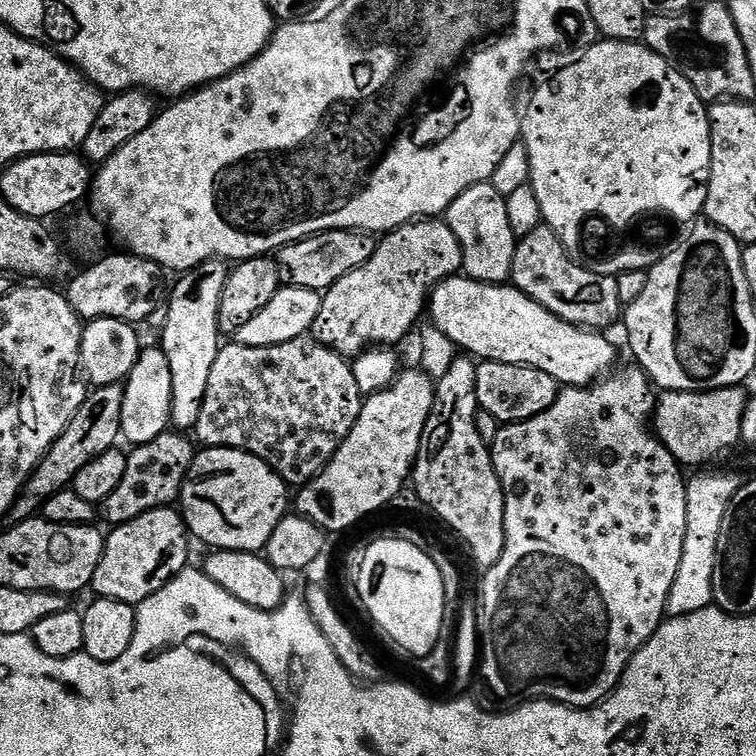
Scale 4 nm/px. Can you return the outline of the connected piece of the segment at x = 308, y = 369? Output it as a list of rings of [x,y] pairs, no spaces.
[[[311,335],[261,348],[229,342],[221,347],[218,358],[214,358],[194,436],[197,441],[201,440],[204,448],[233,448],[257,456],[269,464],[285,484],[303,486],[332,461],[338,446],[346,442],[350,430],[354,430],[354,422],[358,422],[361,403],[362,393],[352,373],[352,364]]]

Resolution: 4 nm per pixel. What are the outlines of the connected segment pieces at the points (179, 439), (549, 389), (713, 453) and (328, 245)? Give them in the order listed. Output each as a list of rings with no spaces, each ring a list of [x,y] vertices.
[[[176,430],[163,432],[154,442],[135,445],[128,452],[128,462],[126,464],[126,475],[122,478],[122,483],[106,498],[102,505],[102,516],[109,520],[109,525],[115,526],[134,522],[142,514],[146,514],[155,508],[167,508],[177,503],[180,491],[184,488],[184,480],[188,476],[188,471],[192,468],[192,458],[194,455],[193,441],[187,440],[187,435],[181,434]]]
[[[485,360],[476,366],[476,397],[480,403],[480,411],[494,414],[500,425],[517,424],[523,420],[542,414],[556,401],[561,390],[550,374],[537,368],[521,364],[499,364],[493,360]]]
[[[743,387],[715,388],[709,392],[665,392],[659,393],[654,413],[656,436],[674,454],[682,466],[700,470],[703,464],[720,460],[735,444],[741,443],[742,414],[750,396]]]
[[[335,228],[332,232],[319,232],[316,236],[307,236],[296,244],[288,244],[279,249],[281,281],[293,288],[309,288],[323,294],[330,286],[334,286],[334,282],[338,282],[338,278],[365,264],[374,254],[377,243],[375,235],[354,232],[347,228]]]

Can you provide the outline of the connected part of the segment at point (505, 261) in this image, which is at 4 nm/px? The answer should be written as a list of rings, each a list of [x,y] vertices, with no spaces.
[[[491,182],[470,186],[454,198],[446,213],[446,223],[458,238],[464,255],[463,275],[482,284],[502,284],[512,279],[512,263],[518,238],[510,230],[506,214],[506,197],[494,190]]]

